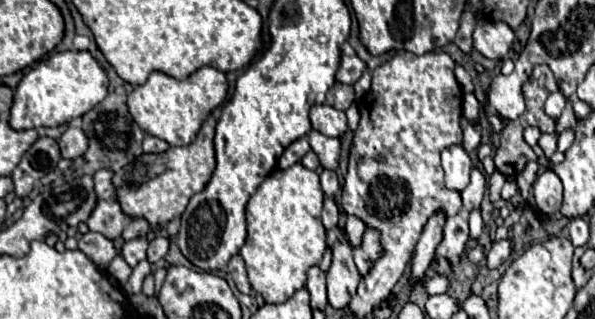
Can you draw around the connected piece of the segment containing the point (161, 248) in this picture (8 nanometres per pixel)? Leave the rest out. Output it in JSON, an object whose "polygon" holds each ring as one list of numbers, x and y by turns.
{"polygon":[[157,236,153,242,149,242,149,250,147,250,147,260,153,264,153,262,159,262,169,250,169,238,165,236]]}

